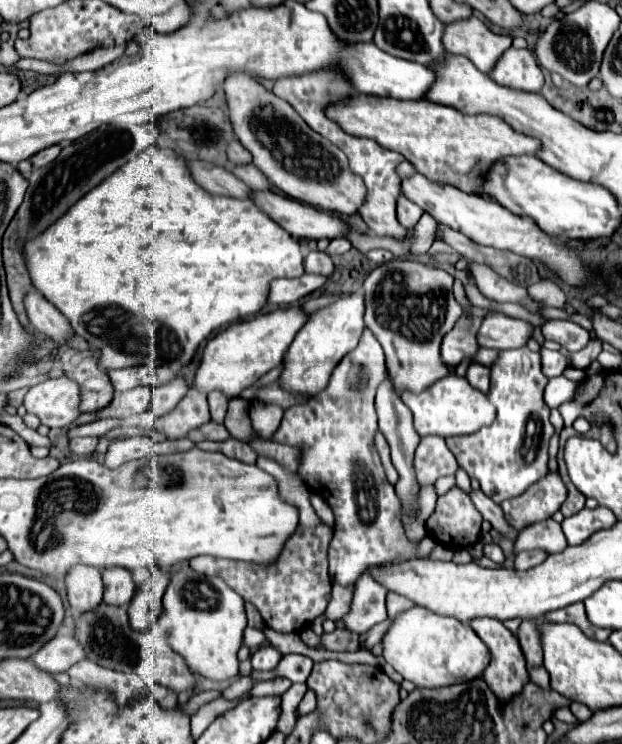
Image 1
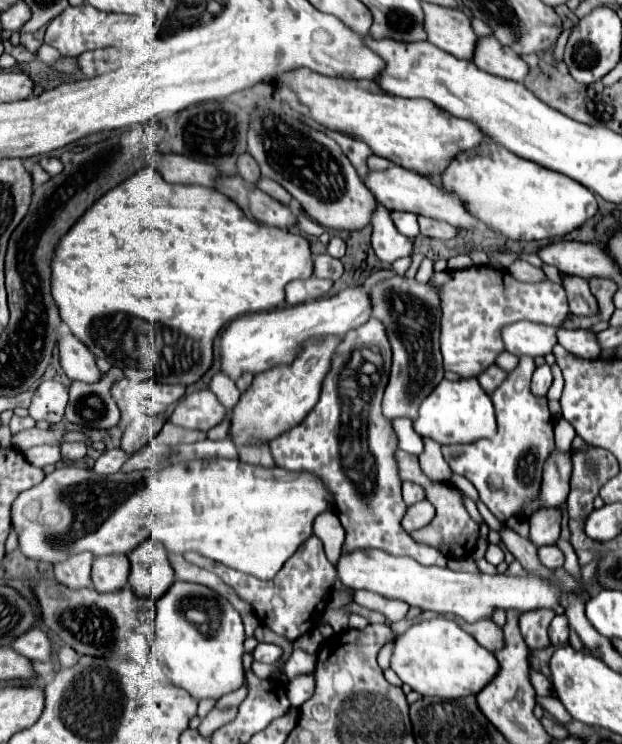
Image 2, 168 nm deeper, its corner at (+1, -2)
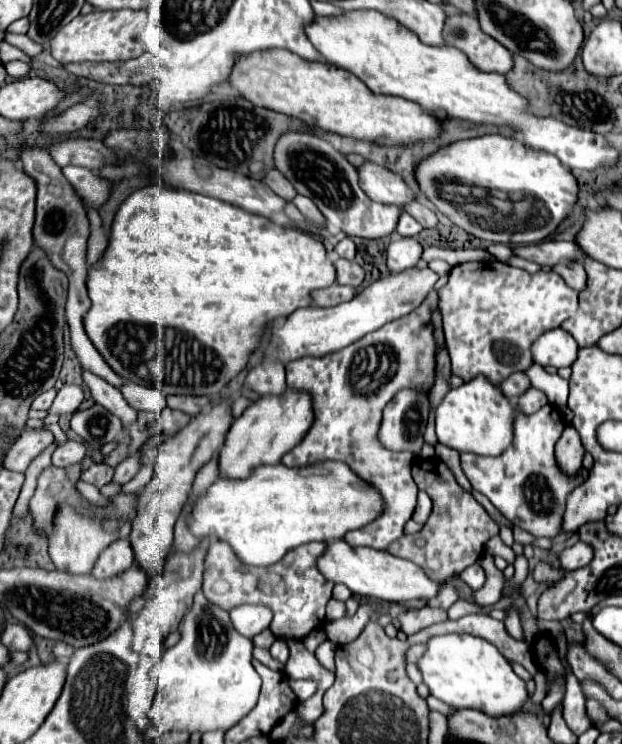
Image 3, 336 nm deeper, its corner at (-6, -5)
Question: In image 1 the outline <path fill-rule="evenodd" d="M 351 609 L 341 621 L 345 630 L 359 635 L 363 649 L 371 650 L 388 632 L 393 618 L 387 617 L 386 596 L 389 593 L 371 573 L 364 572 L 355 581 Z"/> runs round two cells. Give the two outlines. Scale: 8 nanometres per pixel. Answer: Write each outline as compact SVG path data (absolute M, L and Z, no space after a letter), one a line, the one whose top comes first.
M368 572L360 575L354 587L351 609L341 621L345 630L361 635L387 619L386 596L389 591Z
M388 618L382 623L376 623L374 627L371 627L366 633L359 635L359 642L363 649L371 650L376 644L382 642L381 640L388 632L389 627L393 623L393 618Z

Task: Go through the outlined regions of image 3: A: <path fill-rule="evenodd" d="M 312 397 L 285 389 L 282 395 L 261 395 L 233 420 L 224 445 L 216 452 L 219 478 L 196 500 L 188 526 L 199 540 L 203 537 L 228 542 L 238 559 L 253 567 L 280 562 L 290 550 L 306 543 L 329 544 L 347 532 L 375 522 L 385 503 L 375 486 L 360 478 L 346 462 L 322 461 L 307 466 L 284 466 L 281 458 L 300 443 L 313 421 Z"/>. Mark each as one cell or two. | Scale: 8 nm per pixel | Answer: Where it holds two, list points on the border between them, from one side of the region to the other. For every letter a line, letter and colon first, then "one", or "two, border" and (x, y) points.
A: two, border (280, 463), (262, 464), (244, 478), (219, 477)

